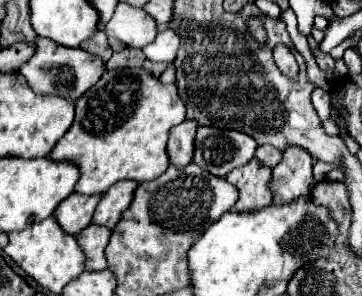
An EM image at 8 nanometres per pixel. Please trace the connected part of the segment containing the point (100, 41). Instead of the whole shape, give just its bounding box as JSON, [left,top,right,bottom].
[80,30,112,62]

